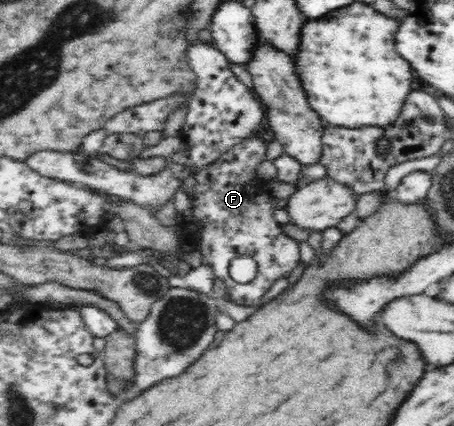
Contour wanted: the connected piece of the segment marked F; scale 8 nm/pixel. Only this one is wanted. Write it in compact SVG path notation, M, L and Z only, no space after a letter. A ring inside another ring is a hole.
M267 128L256 131L251 136L243 139L240 143L233 145L224 155L214 161L203 165L195 171L194 185L190 187L187 194L188 213L184 219L177 217L178 224L174 226L179 243L191 247L191 250L200 253L200 264L206 265L213 271L215 279L222 279L226 285L226 296L238 305L260 305L266 291L272 287L272 283L280 277L288 277L292 269L300 259L300 242L292 239L286 231L284 224L276 221L276 211L278 205L276 198L264 191L264 183L258 177L258 167L262 161L268 159L268 144L272 139L271 133ZM242 256L250 256L257 263L257 272L254 279L246 283L234 281L228 273L230 261Z

